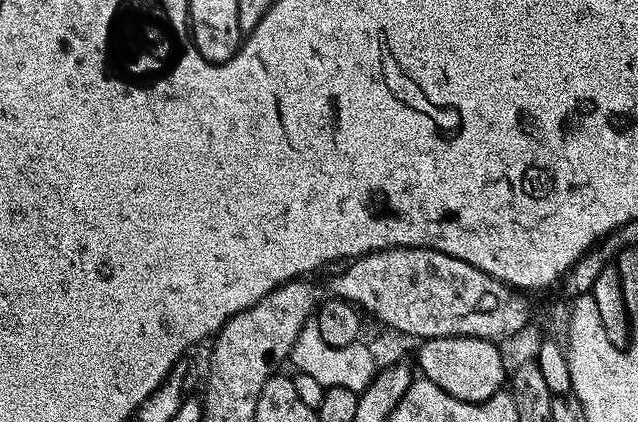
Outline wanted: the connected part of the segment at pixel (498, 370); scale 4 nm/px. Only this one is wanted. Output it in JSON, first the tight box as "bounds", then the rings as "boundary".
{"bounds":[416,337,507,403],"boundary":[[[447,337],[422,340],[418,344],[416,366],[420,374],[445,393],[468,403],[485,403],[504,388],[507,370],[500,346],[481,338]]]}

